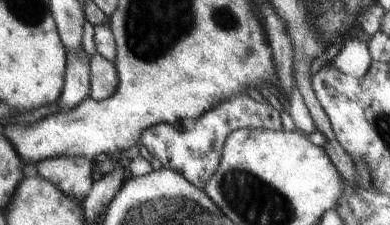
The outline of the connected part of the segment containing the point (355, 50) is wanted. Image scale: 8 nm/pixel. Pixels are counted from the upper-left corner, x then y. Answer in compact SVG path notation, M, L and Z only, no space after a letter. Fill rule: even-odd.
M357 37L347 39L332 53L331 65L345 76L360 79L369 72L372 64L367 44Z

